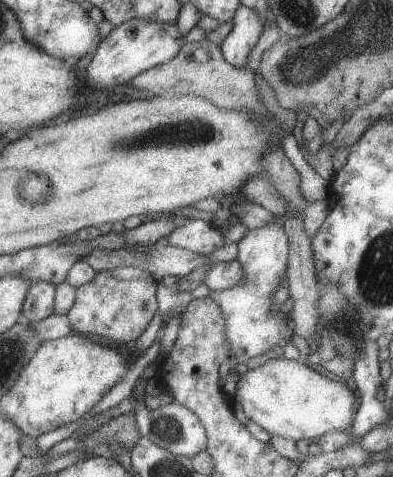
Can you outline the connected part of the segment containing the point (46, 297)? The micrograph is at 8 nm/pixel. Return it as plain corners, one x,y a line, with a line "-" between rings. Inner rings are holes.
35,282
24,305
24,319
38,322
55,311
56,286
49,282

